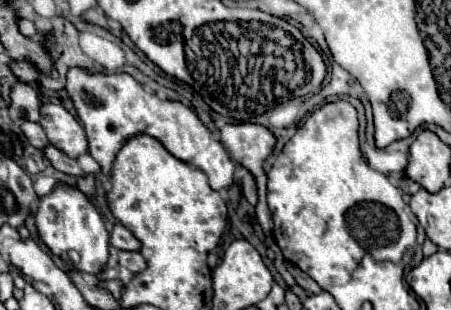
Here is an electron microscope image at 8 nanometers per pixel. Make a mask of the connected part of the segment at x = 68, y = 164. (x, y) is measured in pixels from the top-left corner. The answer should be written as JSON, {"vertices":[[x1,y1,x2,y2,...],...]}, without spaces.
{"vertices":[[47,146,43,152,45,152,47,160,53,164,55,170,65,172,65,174,73,174,73,176,85,176,85,172,77,164,77,160,69,158,67,154,61,154,61,150,57,150,55,146]]}

